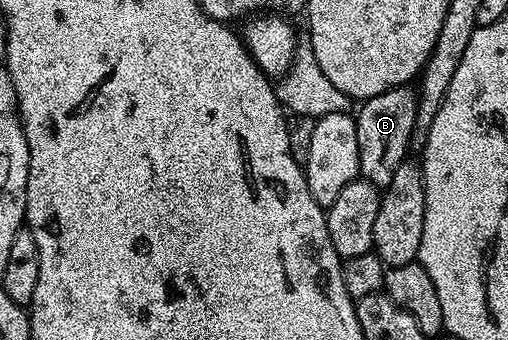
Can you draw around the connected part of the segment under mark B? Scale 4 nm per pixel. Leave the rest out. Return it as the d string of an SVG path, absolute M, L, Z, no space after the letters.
M402 87L388 89L360 102L361 110L355 113L359 146L359 175L378 189L391 183L395 171L406 160L411 137L417 125L417 89Z

